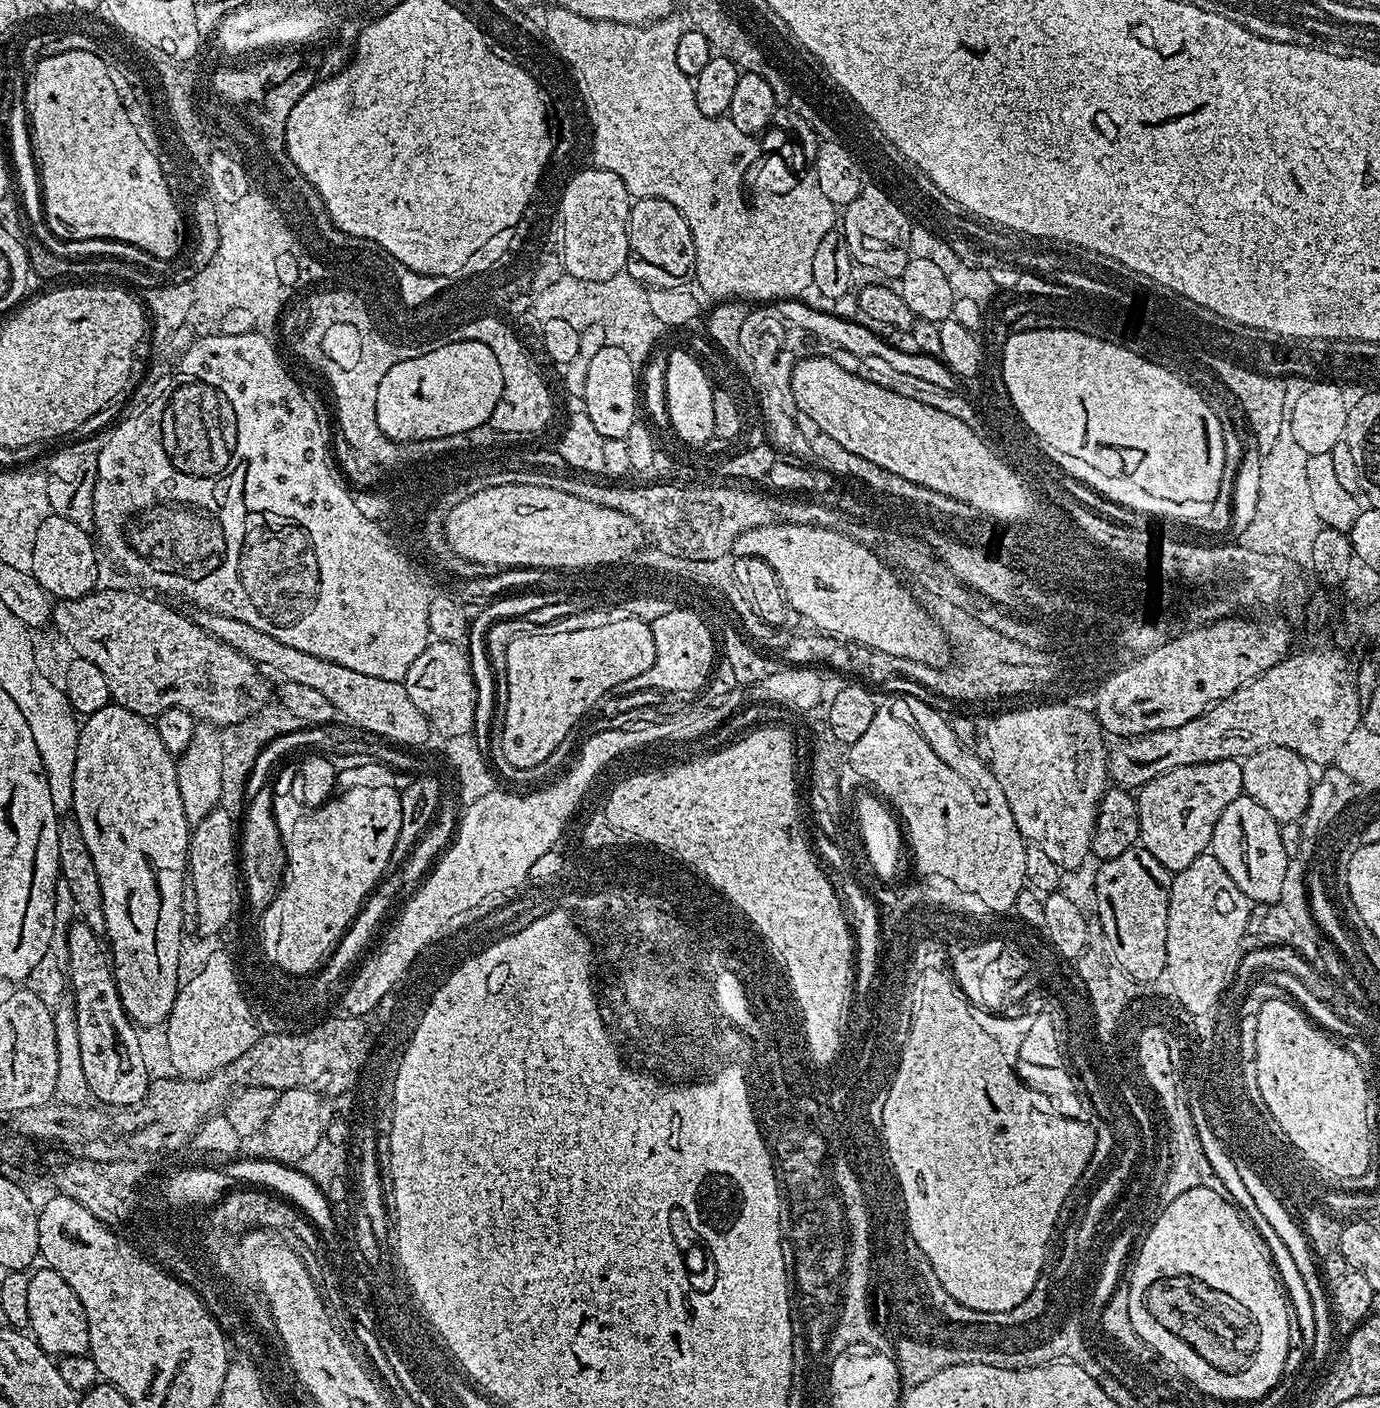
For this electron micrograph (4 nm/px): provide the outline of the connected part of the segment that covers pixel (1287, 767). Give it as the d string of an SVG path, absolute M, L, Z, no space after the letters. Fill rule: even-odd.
M1264 747L1262 750L1256 751L1254 754L1245 757L1241 761L1241 764L1243 766L1243 788L1244 788L1245 795L1254 798L1254 800L1257 801L1258 804L1262 806L1262 808L1266 810L1266 812L1270 814L1270 816L1274 818L1276 822L1279 824L1291 824L1291 823L1297 823L1298 821L1301 821L1301 819L1304 817L1304 814L1307 810L1307 806L1309 805L1309 798L1311 796L1312 787L1314 783L1314 776L1311 776L1310 774L1310 770L1312 770L1312 768L1311 765L1309 764L1309 761L1304 759L1303 756L1297 754L1296 751L1290 750L1289 747Z

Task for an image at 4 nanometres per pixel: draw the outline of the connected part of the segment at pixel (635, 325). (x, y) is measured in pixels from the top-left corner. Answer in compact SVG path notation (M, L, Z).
M627 270L614 274L602 282L590 282L565 274L558 282L535 293L537 321L562 318L570 326L581 329L586 326L602 326L609 344L626 350L626 358L637 366L643 365L657 347L662 325L654 314L648 297L649 289L635 280Z

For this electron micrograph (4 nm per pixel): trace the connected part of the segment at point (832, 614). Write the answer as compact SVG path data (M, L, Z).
M771 524L746 530L736 539L734 548L758 560L767 557L767 564L774 566L778 578L782 580L784 595L798 609L798 613L810 618L813 629L842 641L865 644L874 650L897 655L898 658L931 665L937 663L936 655L940 647L946 644L946 636L939 623L933 619L927 607L920 608L919 602L896 581L897 573L854 538L822 526Z

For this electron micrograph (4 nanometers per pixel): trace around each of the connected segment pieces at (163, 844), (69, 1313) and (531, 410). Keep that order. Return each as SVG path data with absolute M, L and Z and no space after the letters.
M111 702L87 717L79 731L71 815L82 826L82 838L86 838L86 847L90 849L90 858L94 858L94 870L102 886L104 932L116 989L124 1012L133 1024L163 1025L171 1014L182 980L182 884L188 871L190 835L190 825L182 810L182 794L178 794L176 760L162 746L162 738L158 738L155 727L145 717Z
M41 1267L41 1272L33 1271L28 1276L26 1303L30 1309L28 1328L36 1345L53 1358L61 1356L83 1356L87 1353L90 1334L86 1322L86 1310L78 1302L78 1294L62 1282L62 1278L52 1268Z
M477 317L472 328L464 328L460 336L480 336L480 342L494 350L494 358L498 358L498 366L502 369L502 398L498 406L494 406L494 414L490 425L497 433L502 434L506 428L534 428L538 434L545 431L545 427L552 420L552 392L540 373L540 368L528 357L524 344L503 324L492 317Z

